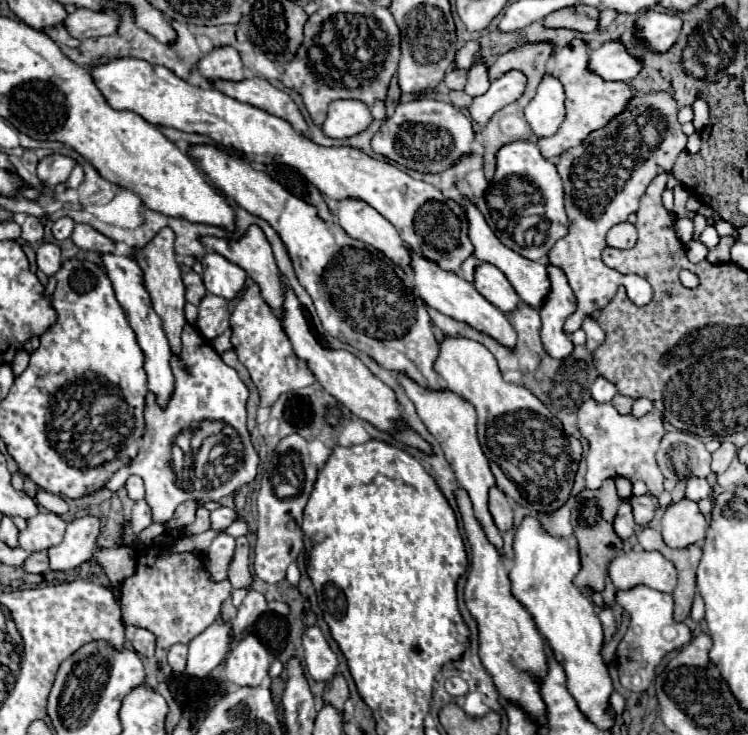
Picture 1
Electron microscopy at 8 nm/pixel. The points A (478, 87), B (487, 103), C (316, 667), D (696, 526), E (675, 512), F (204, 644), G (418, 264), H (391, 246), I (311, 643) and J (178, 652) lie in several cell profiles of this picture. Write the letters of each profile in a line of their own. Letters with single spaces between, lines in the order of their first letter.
A
B
C I
D E
F
G
H
J

